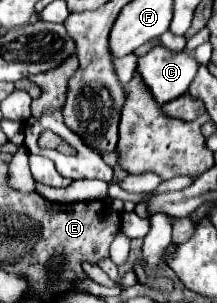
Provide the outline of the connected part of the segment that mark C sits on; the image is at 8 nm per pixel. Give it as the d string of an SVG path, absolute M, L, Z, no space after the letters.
M162 44L138 60L138 72L160 104L186 94L198 68L198 60L188 50L174 52Z

